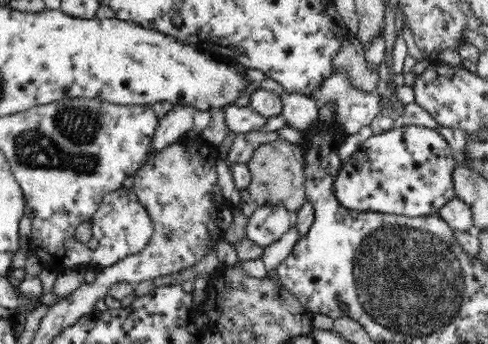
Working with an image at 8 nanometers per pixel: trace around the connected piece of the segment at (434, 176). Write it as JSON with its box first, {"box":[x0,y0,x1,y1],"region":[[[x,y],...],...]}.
{"box":[332,125,454,217],"region":[[[405,125],[398,129],[372,134],[356,147],[348,159],[342,161],[338,175],[332,183],[332,196],[341,206],[354,211],[373,211],[380,214],[396,214],[408,217],[438,214],[438,209],[454,199],[454,158],[452,148],[442,138],[442,134],[428,127]]]}

